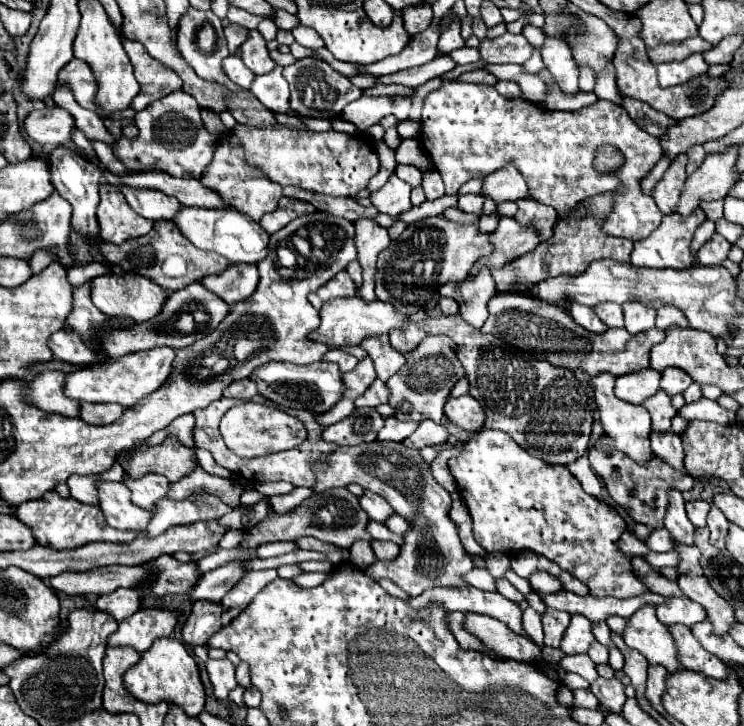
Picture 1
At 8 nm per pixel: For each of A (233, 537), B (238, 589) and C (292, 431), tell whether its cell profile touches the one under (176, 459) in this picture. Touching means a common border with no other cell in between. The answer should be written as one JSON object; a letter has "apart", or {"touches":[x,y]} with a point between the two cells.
{"A":"apart","B":"apart","C":"apart"}

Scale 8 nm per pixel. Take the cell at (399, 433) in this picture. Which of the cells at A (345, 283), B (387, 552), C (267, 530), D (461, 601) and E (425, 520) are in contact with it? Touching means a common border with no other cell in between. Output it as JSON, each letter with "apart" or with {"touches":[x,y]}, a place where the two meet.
{"A":"apart","B":"apart","C":"apart","D":"apart","E":{"touches":[389,440]}}

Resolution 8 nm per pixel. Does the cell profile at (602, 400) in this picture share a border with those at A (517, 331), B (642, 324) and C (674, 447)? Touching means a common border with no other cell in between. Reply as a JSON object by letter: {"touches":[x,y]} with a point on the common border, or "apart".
{"A":{"touches":[605,373]},"B":"apart","C":{"touches":[649,442]}}

